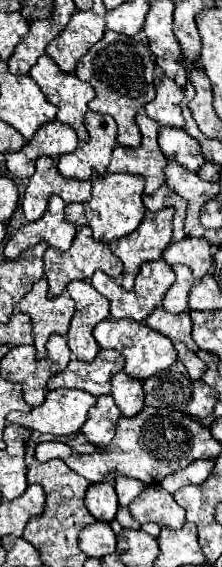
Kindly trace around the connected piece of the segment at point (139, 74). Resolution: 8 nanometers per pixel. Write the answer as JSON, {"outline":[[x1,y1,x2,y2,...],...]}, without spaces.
{"outline":[[105,31,103,39,97,41,77,63,75,75,81,81,87,81,95,89,95,99,89,101,89,109,97,113,111,115,117,123,117,143,123,147,137,147,141,143,141,133,135,123,137,111,149,103,155,95,155,63,151,51,145,43,135,41,133,37]]}

